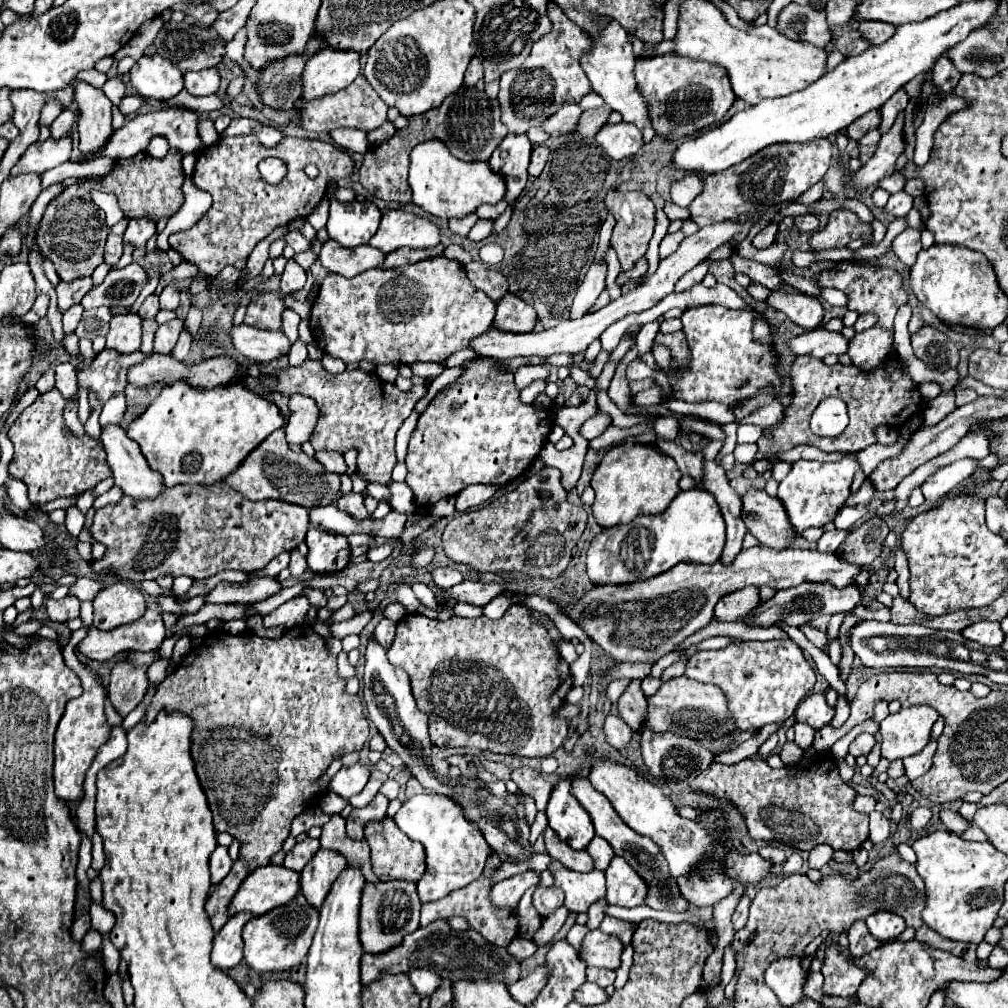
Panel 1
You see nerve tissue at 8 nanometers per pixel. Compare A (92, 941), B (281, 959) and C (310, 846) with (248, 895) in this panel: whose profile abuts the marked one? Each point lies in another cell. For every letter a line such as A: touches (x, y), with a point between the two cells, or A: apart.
A: apart
B: touches (277, 907)
C: touches (290, 868)

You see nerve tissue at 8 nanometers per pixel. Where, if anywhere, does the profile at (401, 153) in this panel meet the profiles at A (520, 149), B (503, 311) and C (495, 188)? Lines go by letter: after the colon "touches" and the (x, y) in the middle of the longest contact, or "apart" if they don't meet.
A: touches (497, 146)
B: apart
C: touches (450, 154)

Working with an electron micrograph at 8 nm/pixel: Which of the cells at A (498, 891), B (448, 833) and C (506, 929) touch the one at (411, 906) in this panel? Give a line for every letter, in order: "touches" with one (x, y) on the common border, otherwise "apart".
A: apart
B: touches (417, 894)
C: touches (419, 914)

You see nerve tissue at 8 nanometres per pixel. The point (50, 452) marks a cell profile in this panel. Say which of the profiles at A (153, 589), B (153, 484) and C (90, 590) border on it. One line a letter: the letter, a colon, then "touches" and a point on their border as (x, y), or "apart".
A: apart
B: touches (105, 456)
C: apart

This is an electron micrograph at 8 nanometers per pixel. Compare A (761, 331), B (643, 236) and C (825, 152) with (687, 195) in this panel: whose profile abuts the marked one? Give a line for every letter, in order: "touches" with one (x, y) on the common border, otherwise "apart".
A: apart
B: apart
C: touches (701, 192)

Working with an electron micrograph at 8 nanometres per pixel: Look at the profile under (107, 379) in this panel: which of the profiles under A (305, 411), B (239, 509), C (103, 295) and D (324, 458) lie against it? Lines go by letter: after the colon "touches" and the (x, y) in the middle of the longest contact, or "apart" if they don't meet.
A: apart
B: apart
C: apart
D: apart

